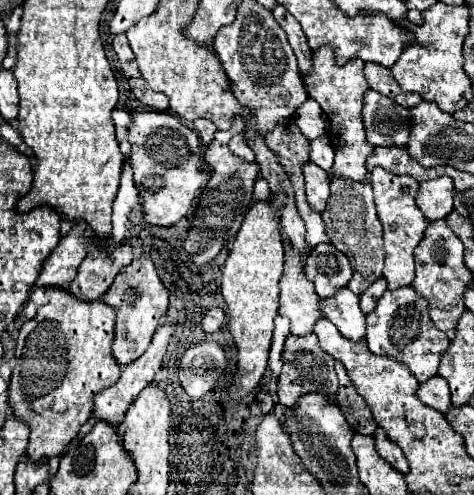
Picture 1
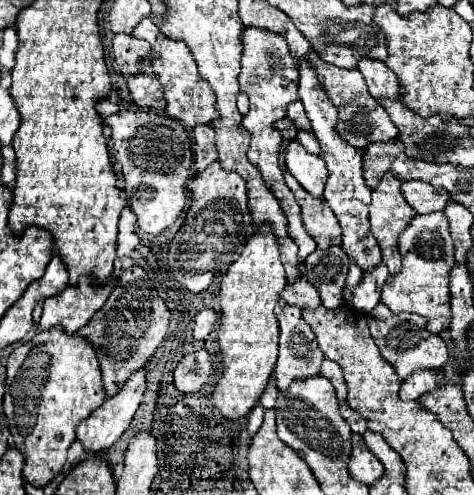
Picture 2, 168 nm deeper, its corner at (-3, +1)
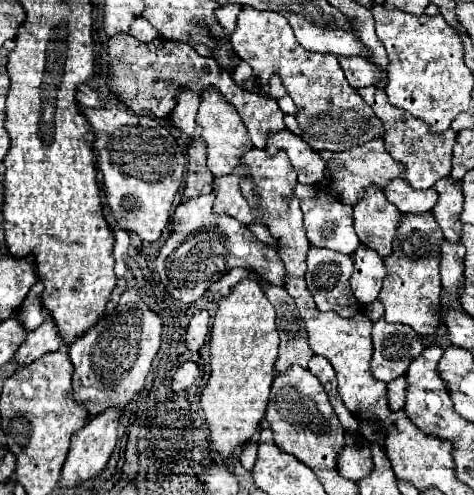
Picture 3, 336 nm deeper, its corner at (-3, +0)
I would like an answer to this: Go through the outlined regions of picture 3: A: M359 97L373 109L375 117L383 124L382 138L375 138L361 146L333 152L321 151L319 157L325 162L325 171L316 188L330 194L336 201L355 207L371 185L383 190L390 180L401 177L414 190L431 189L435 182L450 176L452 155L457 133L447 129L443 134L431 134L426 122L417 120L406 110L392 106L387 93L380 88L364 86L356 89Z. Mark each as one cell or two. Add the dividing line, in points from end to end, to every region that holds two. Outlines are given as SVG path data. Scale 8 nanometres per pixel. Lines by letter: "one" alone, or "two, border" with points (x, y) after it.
A: two, border (382, 138), (384, 149), (403, 167), (401, 176)

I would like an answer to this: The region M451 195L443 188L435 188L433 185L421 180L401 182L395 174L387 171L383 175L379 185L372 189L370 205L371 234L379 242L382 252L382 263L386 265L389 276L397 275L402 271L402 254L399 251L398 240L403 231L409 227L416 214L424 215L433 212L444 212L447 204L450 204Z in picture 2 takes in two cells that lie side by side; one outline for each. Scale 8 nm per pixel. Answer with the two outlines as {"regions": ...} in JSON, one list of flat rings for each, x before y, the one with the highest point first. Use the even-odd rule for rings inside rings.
{"regions":[[[387,171,383,175,379,185,372,189,370,205,371,234,379,242,382,252,382,263,386,265,389,276,397,275,402,271,402,254,399,251,398,240,403,231,409,227,411,221,416,217,416,212,407,203,401,191,402,182,395,177,395,174]],[[421,180,404,181,401,185,404,198,411,205,416,214,424,215,433,212,444,212,447,204,450,204,451,195,443,188,435,188,433,185]]]}

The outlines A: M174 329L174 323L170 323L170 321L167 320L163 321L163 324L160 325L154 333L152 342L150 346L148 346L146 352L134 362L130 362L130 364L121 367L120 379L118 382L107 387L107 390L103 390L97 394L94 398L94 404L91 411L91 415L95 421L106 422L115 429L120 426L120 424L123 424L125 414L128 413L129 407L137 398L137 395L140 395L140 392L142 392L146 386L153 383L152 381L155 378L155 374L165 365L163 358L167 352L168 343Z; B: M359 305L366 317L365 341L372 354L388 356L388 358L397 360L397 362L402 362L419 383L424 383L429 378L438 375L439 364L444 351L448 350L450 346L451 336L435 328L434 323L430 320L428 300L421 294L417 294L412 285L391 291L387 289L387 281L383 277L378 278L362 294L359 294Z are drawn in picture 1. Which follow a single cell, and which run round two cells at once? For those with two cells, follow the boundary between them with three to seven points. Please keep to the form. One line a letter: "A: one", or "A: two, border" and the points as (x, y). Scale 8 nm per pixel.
A: one
B: two, border (387, 289), (377, 299), (371, 311), (365, 315)

